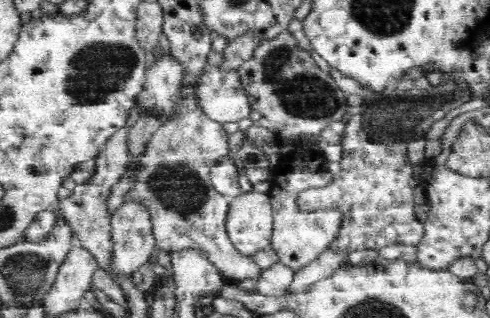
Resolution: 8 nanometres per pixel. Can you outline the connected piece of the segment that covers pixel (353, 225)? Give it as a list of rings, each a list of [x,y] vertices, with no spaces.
[[[445,77],[437,87],[413,88],[401,90],[387,90],[373,94],[371,104],[365,102],[365,108],[361,106],[361,114],[353,114],[349,120],[345,120],[346,129],[341,135],[343,148],[340,160],[341,170],[333,178],[333,183],[325,188],[303,189],[296,196],[296,208],[305,212],[313,212],[319,209],[337,207],[343,211],[343,226],[339,230],[335,242],[329,249],[347,251],[354,250],[379,250],[385,246],[405,244],[415,246],[424,233],[424,224],[417,219],[414,209],[413,189],[409,186],[409,180],[413,176],[413,166],[409,164],[407,156],[407,143],[411,140],[419,140],[426,135],[426,131],[439,120],[447,116],[449,110],[461,108],[465,102],[473,99],[471,83],[463,77]]]

